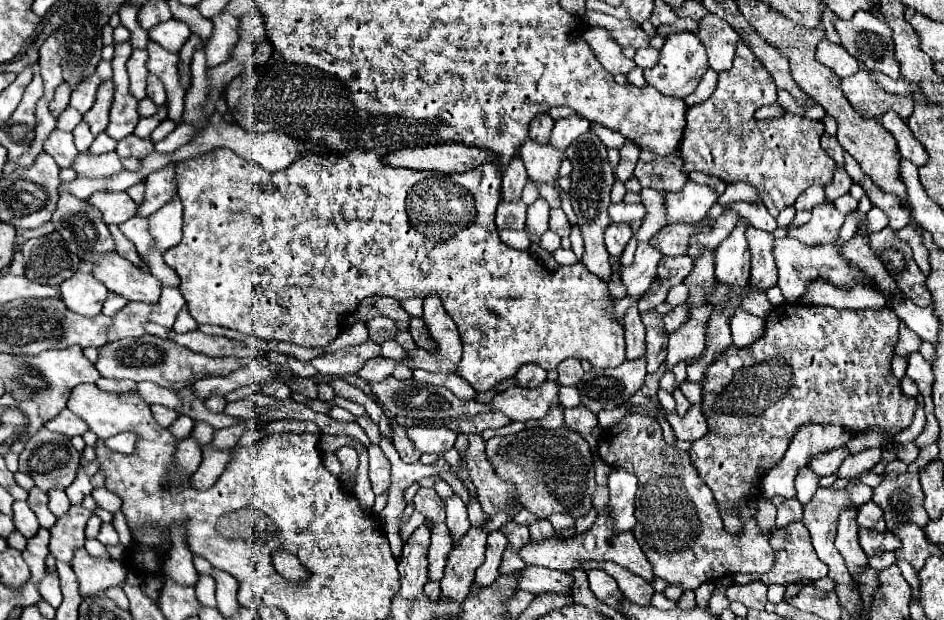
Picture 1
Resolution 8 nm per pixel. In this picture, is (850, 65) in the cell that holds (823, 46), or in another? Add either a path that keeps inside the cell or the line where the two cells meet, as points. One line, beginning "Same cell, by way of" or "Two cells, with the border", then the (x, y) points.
Same cell, by way of (837, 56)

